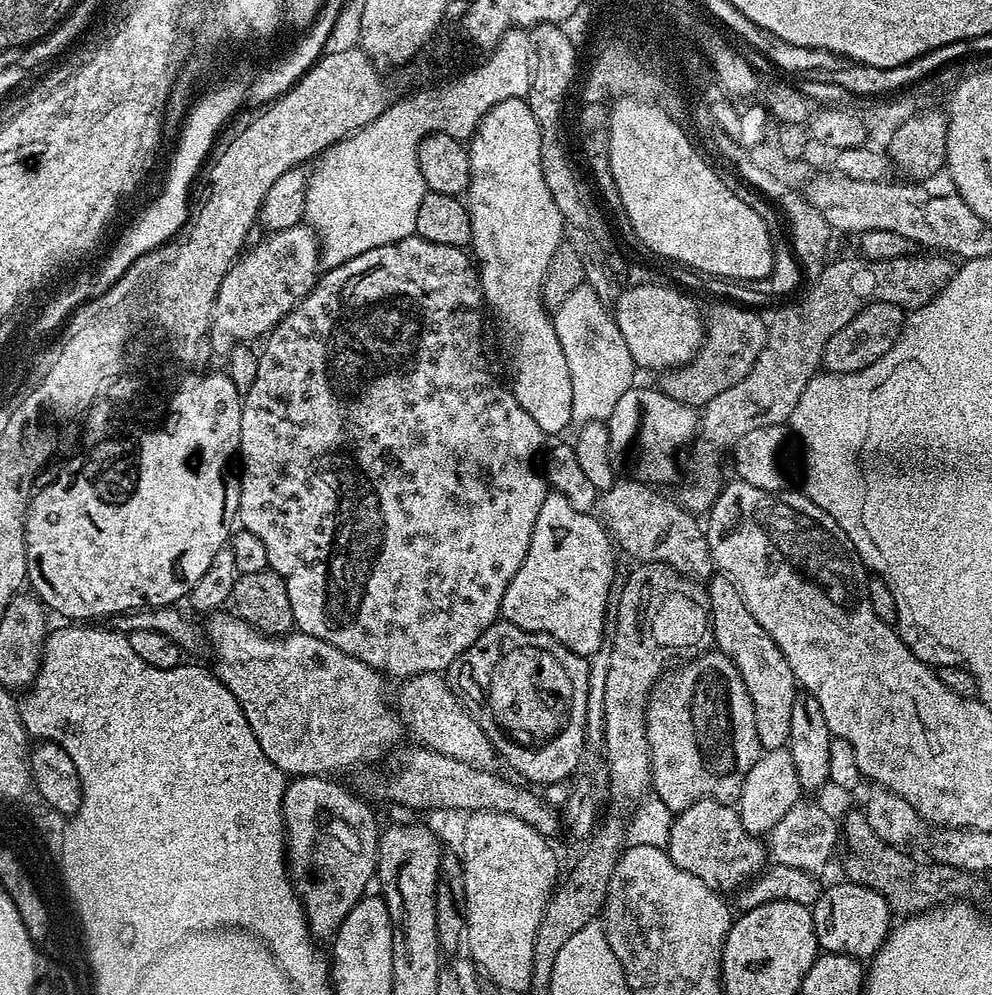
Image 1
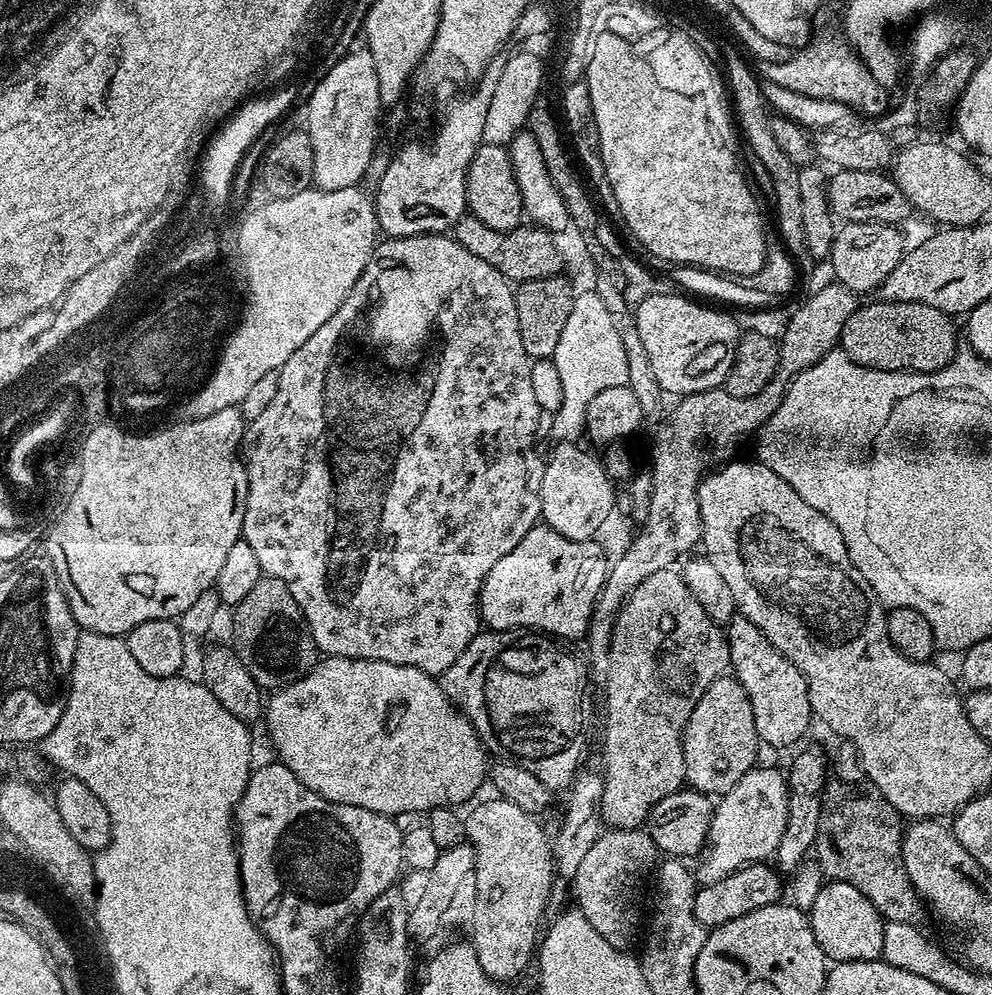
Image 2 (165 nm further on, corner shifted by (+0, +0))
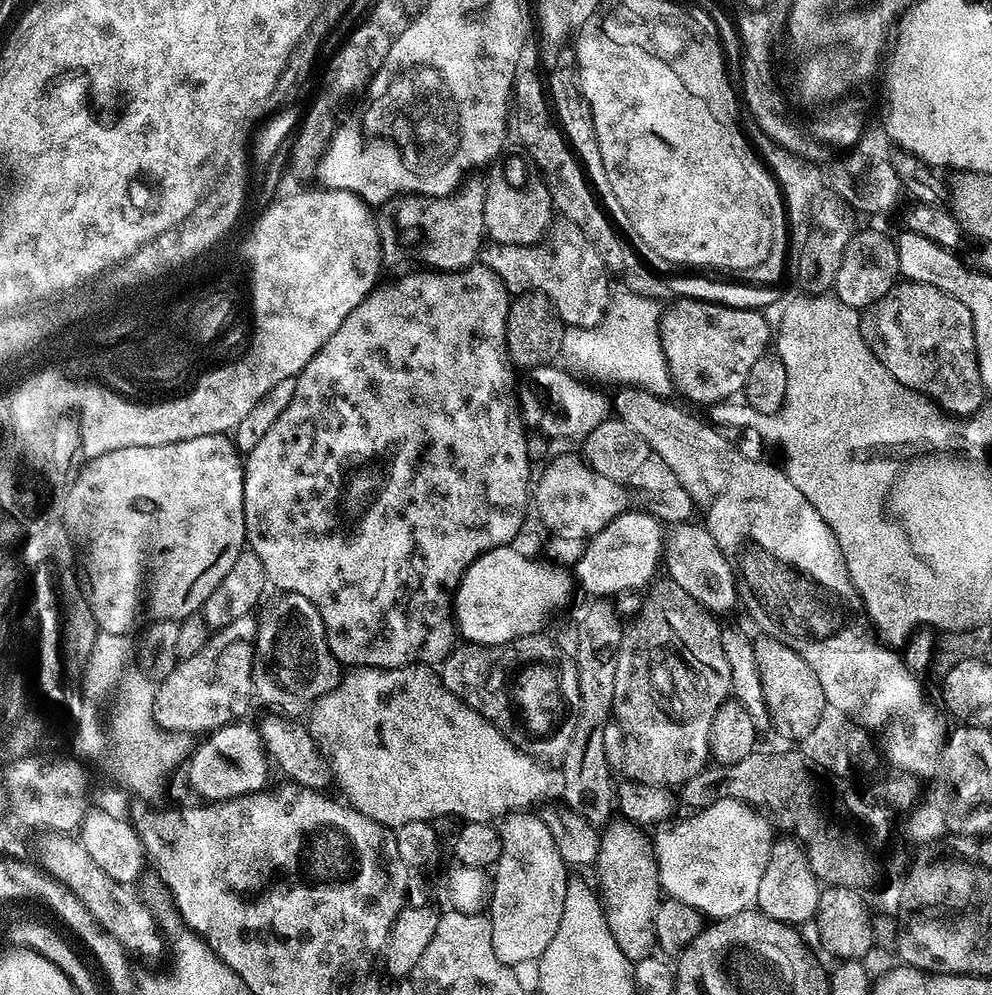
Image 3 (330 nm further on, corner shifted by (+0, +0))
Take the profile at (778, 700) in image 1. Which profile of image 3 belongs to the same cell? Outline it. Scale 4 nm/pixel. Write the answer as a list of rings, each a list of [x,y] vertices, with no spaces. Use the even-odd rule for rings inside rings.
[[[760,634],[757,637],[752,640],[752,661],[756,663],[756,678],[764,695],[764,706],[768,710],[771,727],[776,727],[778,735],[801,742],[826,713],[818,674],[814,674],[814,670],[806,666],[806,658],[790,650],[790,646],[778,642],[773,636]]]

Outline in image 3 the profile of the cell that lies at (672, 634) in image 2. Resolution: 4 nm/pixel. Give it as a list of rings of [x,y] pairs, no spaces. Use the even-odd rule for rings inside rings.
[[[671,582],[657,583],[655,587],[647,593],[644,605],[640,608],[640,613],[636,616],[636,621],[632,625],[624,628],[624,637],[620,643],[620,649],[616,655],[616,669],[614,670],[614,702],[612,710],[614,720],[620,724],[622,734],[625,738],[625,762],[622,769],[623,775],[629,780],[638,783],[648,783],[661,786],[682,786],[690,778],[694,778],[709,763],[710,753],[708,743],[710,742],[710,730],[714,722],[714,714],[729,699],[732,692],[732,675],[730,674],[730,662],[726,662],[726,650],[722,650],[722,638],[720,637],[721,625],[716,624],[717,617],[708,609],[701,606],[697,600],[690,598],[682,586]]]

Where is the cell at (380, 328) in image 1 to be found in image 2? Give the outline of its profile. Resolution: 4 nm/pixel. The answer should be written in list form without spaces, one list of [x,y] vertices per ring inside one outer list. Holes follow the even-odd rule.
[[[429,234],[426,236],[393,236],[384,238],[375,245],[369,263],[362,270],[361,276],[354,282],[352,289],[342,298],[341,304],[326,322],[319,326],[314,334],[294,350],[284,365],[276,372],[278,390],[274,393],[266,410],[258,414],[258,418],[247,421],[242,441],[242,463],[244,473],[248,479],[248,493],[244,503],[242,538],[247,542],[254,554],[258,557],[261,571],[268,576],[278,578],[286,583],[294,600],[298,602],[302,614],[306,618],[309,630],[321,653],[329,656],[349,656],[359,660],[377,660],[390,662],[402,666],[414,666],[426,674],[439,677],[452,663],[466,650],[466,646],[481,631],[480,619],[480,591],[484,585],[486,574],[494,570],[501,558],[506,558],[531,528],[537,527],[541,519],[540,514],[540,483],[544,473],[545,461],[536,453],[536,427],[540,424],[542,413],[538,406],[538,398],[534,398],[534,386],[530,383],[533,361],[526,354],[522,346],[522,333],[518,330],[518,306],[513,285],[490,262],[482,262],[478,254],[470,254],[466,246],[462,246],[456,239],[448,234]]]

